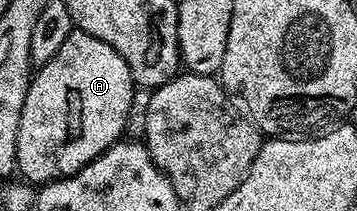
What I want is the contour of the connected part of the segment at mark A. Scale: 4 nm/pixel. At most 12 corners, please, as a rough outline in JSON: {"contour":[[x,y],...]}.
{"contour":[[74,29],[31,76],[19,174],[78,173],[125,134],[122,56]]}

